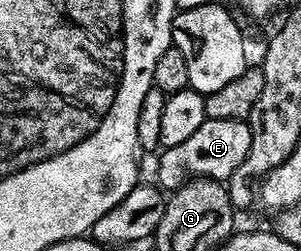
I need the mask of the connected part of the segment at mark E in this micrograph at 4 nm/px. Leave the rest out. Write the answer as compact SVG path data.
M205 118L202 128L194 132L182 144L163 147L159 151L160 163L156 166L156 178L160 190L171 192L186 181L186 176L194 178L215 178L228 180L234 168L246 160L246 152L250 152L252 130L247 121L214 120Z

